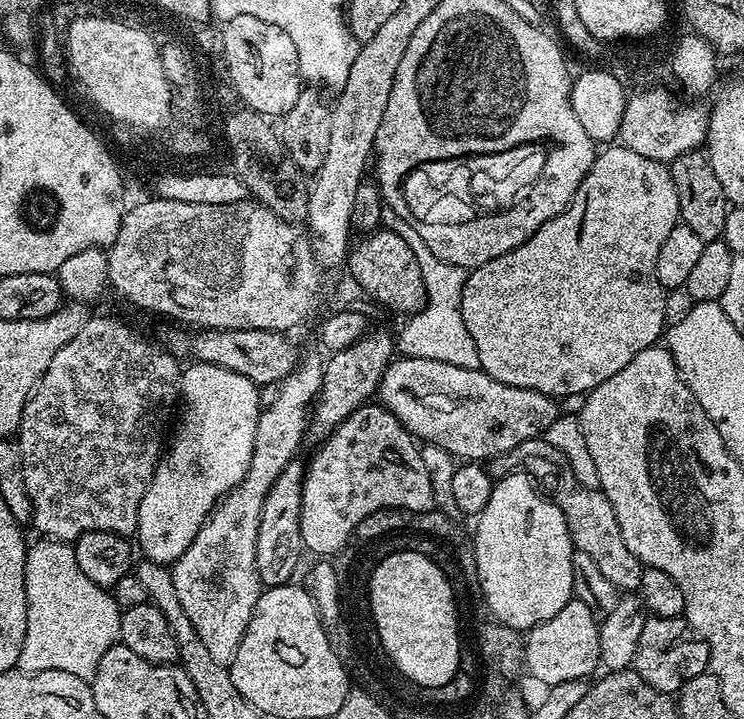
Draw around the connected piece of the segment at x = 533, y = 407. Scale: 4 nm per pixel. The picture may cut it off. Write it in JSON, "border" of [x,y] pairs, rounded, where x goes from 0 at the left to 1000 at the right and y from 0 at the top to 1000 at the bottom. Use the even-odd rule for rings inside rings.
{"border":[[[534,497],[511,519],[504,520],[505,551],[512,566],[520,569],[536,586],[552,608],[571,616],[590,615],[609,634],[621,638],[653,637],[700,622],[711,612],[722,611],[753,577],[749,558],[723,544],[702,542],[680,537],[645,513],[624,513],[581,498]]]}

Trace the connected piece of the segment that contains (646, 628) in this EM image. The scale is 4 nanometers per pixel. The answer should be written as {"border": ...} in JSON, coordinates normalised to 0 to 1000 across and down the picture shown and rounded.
{"border":[[[872,855],[870,861],[871,864],[864,864],[859,869],[852,932],[870,951],[879,954],[886,962],[907,964],[915,951],[949,933],[952,898],[945,890],[927,882],[923,862],[915,858],[884,860]]]}

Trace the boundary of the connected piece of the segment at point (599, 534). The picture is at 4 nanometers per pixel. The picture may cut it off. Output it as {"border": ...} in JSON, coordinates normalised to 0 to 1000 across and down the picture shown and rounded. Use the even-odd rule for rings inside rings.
{"border":[[[770,676],[761,687],[745,684],[745,700],[758,716],[758,725],[763,729],[765,740],[769,741],[773,761],[781,768],[793,771],[793,776],[798,776],[804,793],[809,793],[809,804],[815,804],[815,809],[820,809],[824,819],[853,825],[859,819],[867,786],[856,769],[841,765],[841,754],[836,754],[836,737],[831,737],[831,720],[825,720],[825,704],[820,704],[816,691],[788,690],[788,701],[798,704],[798,707],[790,707],[790,704],[782,707],[785,687],[777,690],[777,676],[774,676],[774,687],[772,687]]]}

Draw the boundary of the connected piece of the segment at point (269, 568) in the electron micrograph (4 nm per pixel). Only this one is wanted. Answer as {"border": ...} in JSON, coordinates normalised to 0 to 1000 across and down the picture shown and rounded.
{"border":[[[388,650],[368,670],[363,687],[355,694],[355,709],[349,722],[345,755],[345,794],[353,811],[360,815],[384,812],[394,805],[398,789],[403,784],[403,705],[409,680],[409,656]]]}

